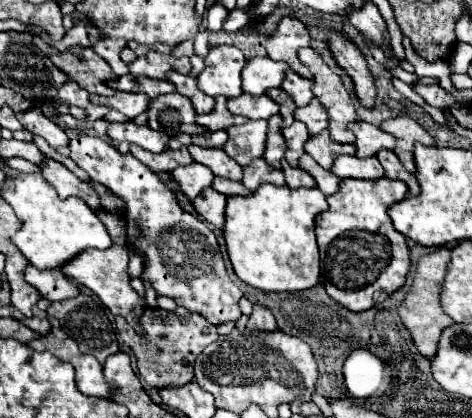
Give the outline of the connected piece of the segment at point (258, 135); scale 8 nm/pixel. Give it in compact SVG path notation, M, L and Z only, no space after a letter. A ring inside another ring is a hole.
M246 121L244 125L234 125L226 129L228 141L224 143L224 151L232 157L238 165L246 165L256 157L262 157L268 121Z

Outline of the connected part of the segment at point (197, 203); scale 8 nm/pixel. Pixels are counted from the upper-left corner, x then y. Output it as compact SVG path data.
M212 187L204 189L194 201L194 211L208 223L216 225L218 229L224 227L224 209L226 209L226 197L214 191Z

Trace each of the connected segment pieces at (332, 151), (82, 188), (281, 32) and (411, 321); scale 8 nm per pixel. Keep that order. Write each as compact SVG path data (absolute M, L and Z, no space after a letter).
M320 131L320 135L314 135L308 139L308 143L304 145L304 151L324 169L332 167L332 161L338 155L352 155L356 149L354 145L340 145L334 143L328 135L328 131Z
M46 159L46 163L40 167L42 169L42 177L56 187L58 195L62 199L66 197L80 197L84 203L88 203L88 207L92 211L100 211L102 205L100 205L100 199L98 199L98 193L88 185L88 183L82 183L72 171L68 171L62 163L56 163L52 159Z
M284 17L280 19L274 33L268 37L266 51L272 61L284 61L294 73L302 77L312 77L308 67L302 67L302 63L296 57L296 51L304 45L310 45L308 29L302 25L302 21L294 17Z
M440 247L436 253L424 255L418 259L418 267L416 267L416 275L414 275L414 283L410 287L410 291L406 293L404 301L398 307L398 315L404 323L404 327L410 331L416 349L426 357L432 359L436 355L438 349L438 339L444 327L452 325L454 321L442 311L440 307L440 287L444 281L444 271L448 265L448 257L450 257L450 249L448 247Z

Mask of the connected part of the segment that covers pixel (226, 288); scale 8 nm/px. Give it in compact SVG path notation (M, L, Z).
M80 135L70 141L70 157L100 185L126 203L128 245L146 257L142 281L150 281L156 295L174 299L178 305L200 313L208 323L220 325L240 319L238 301L242 291L230 281L214 233L196 215L182 211L174 191L136 161L130 153L120 155L114 145L100 137Z

